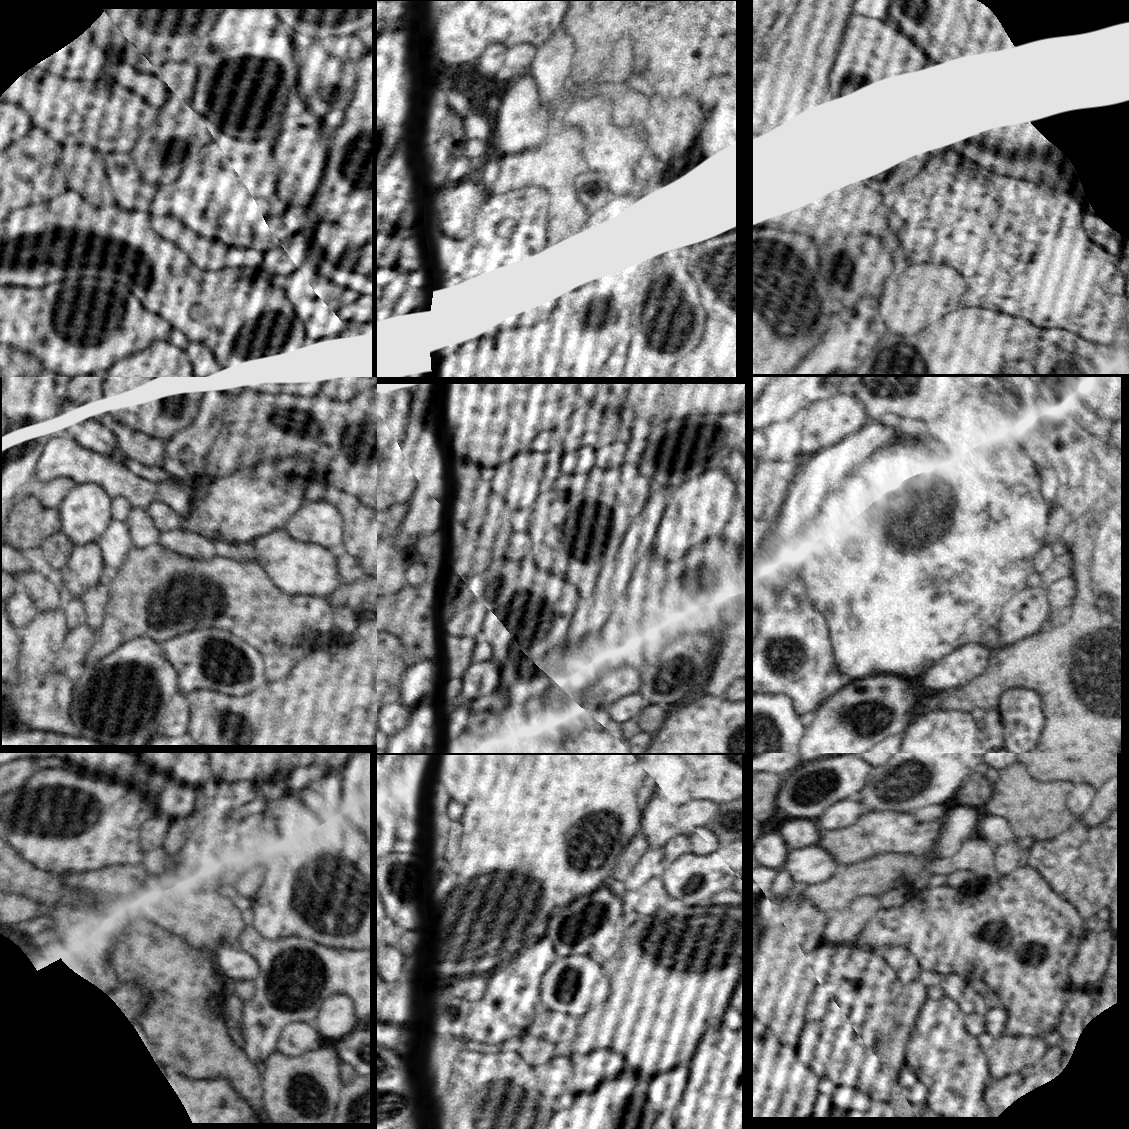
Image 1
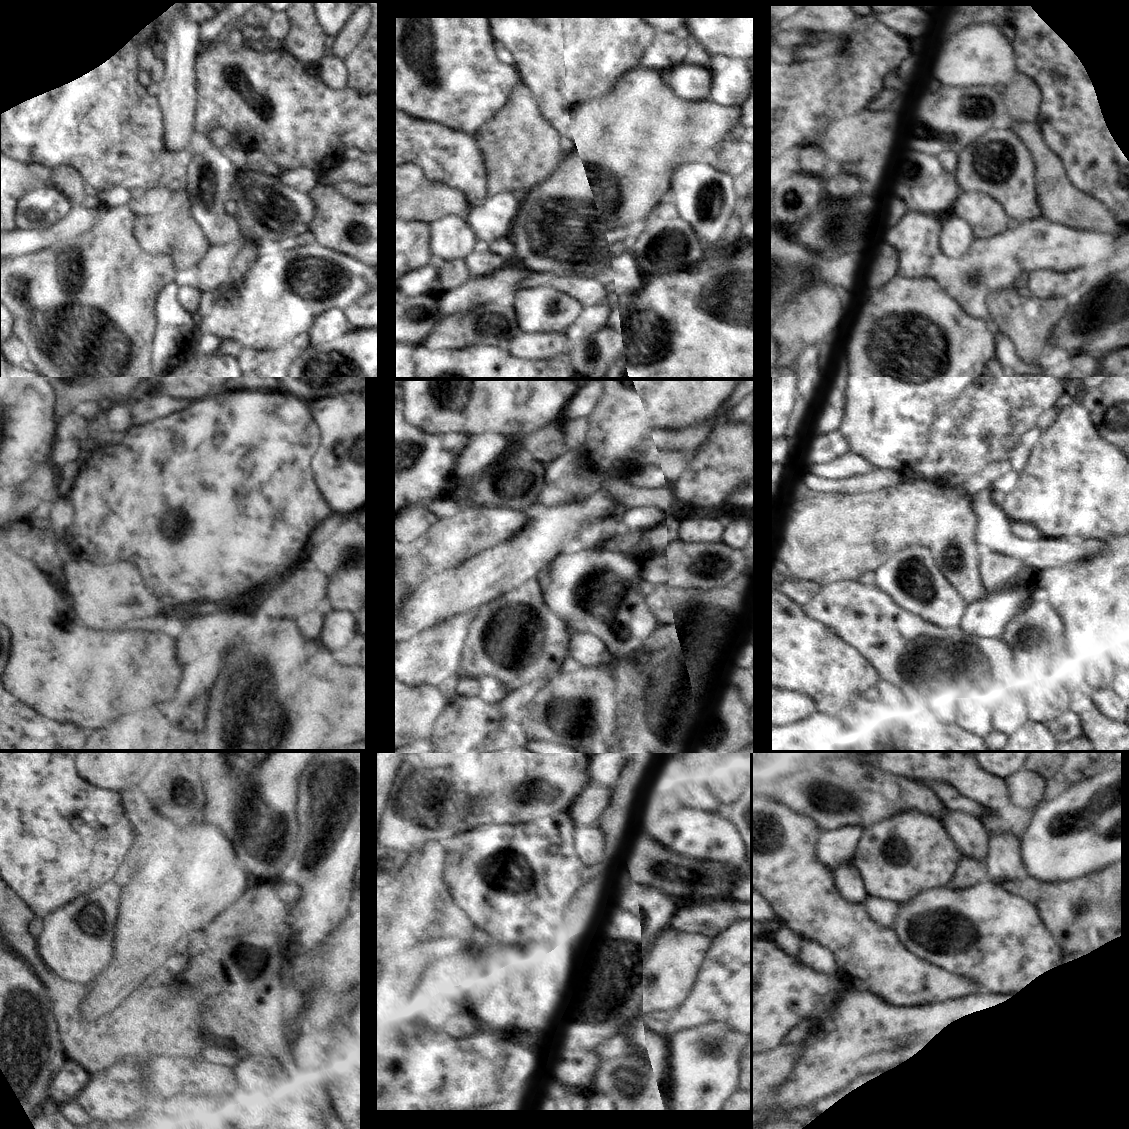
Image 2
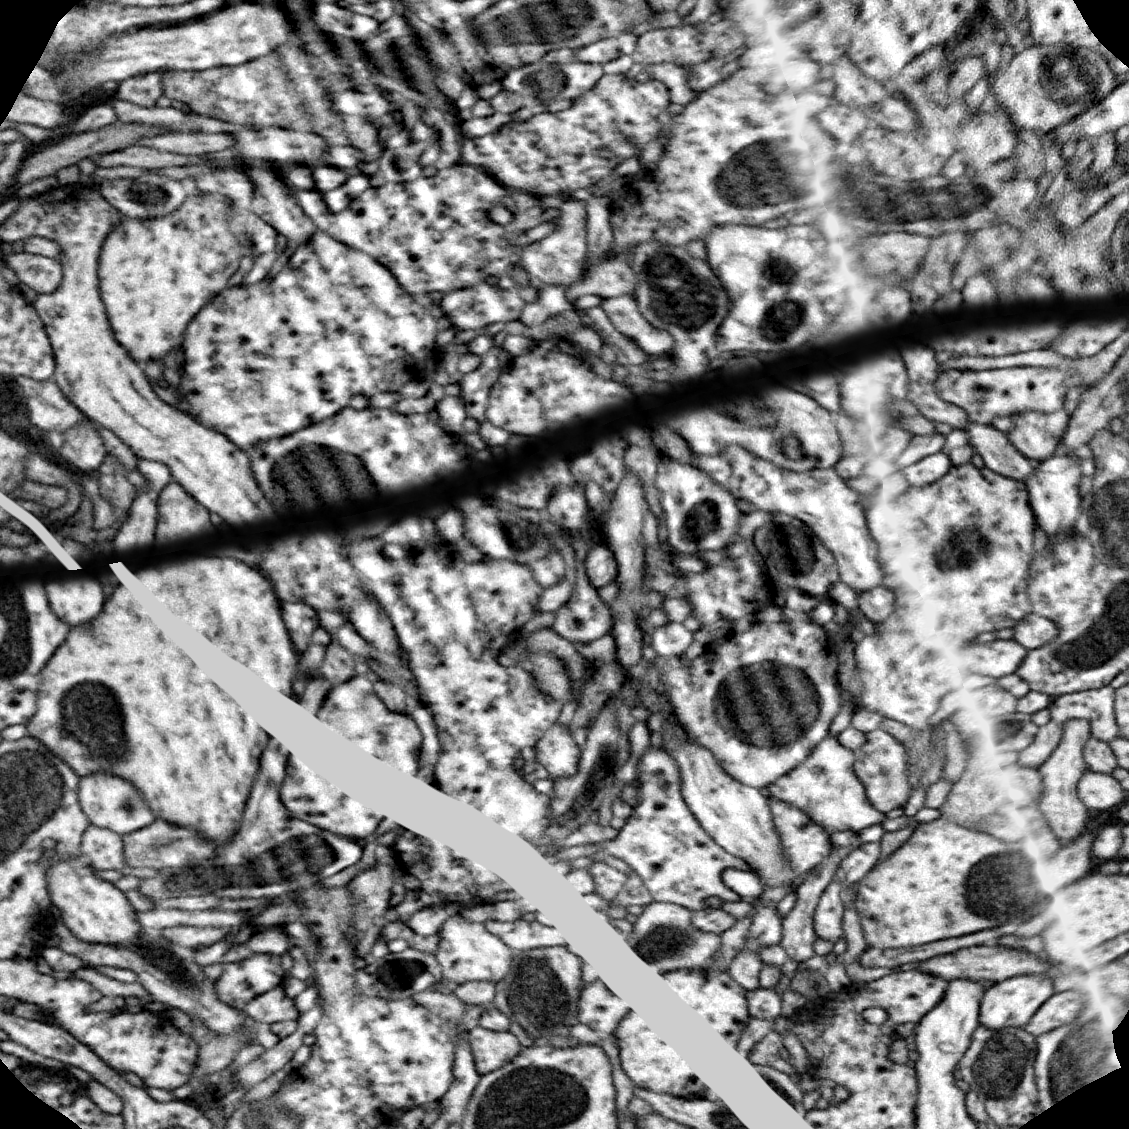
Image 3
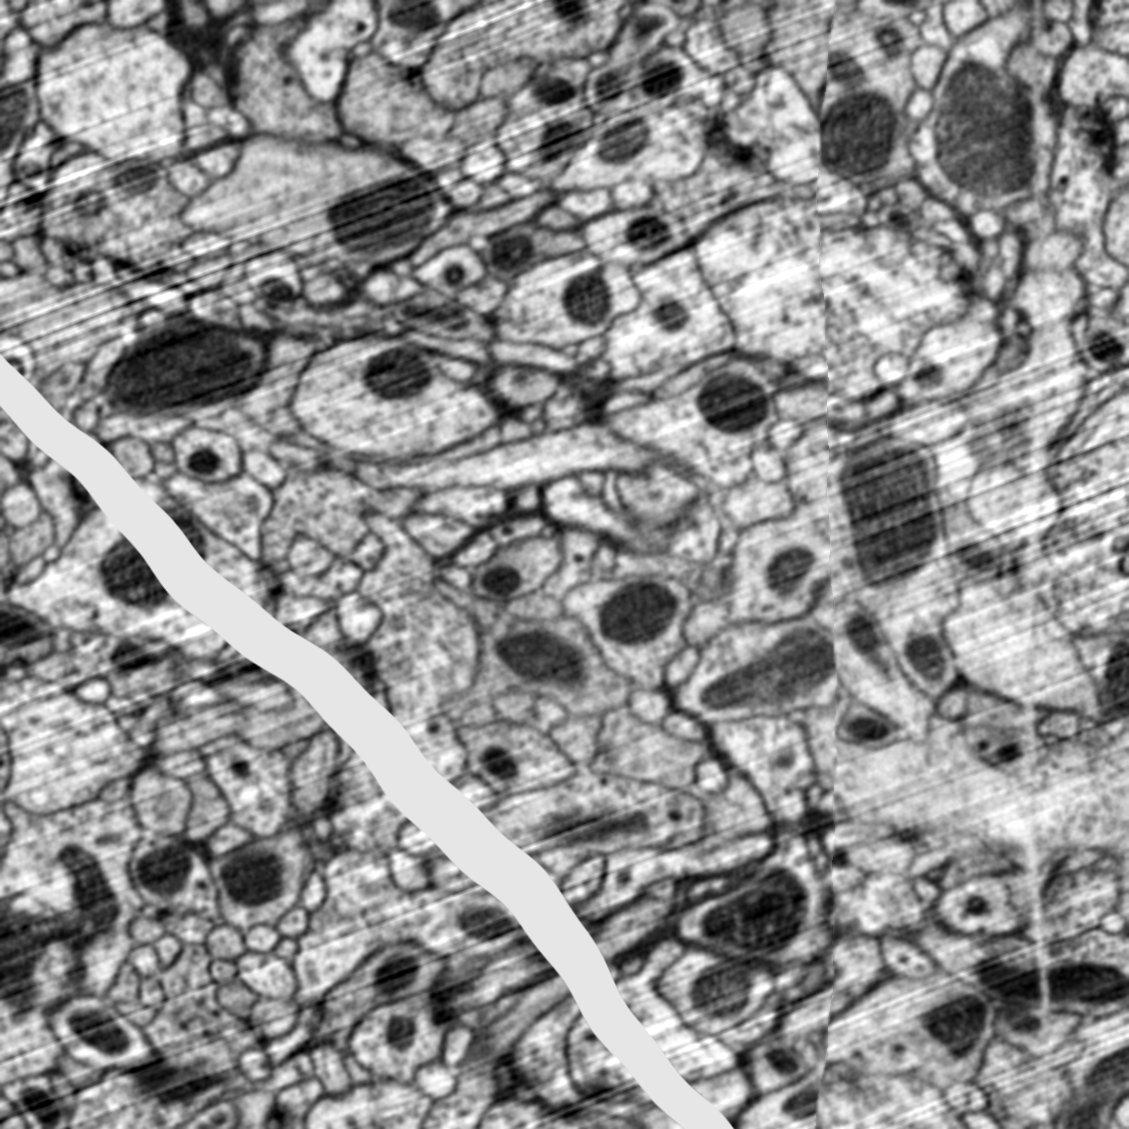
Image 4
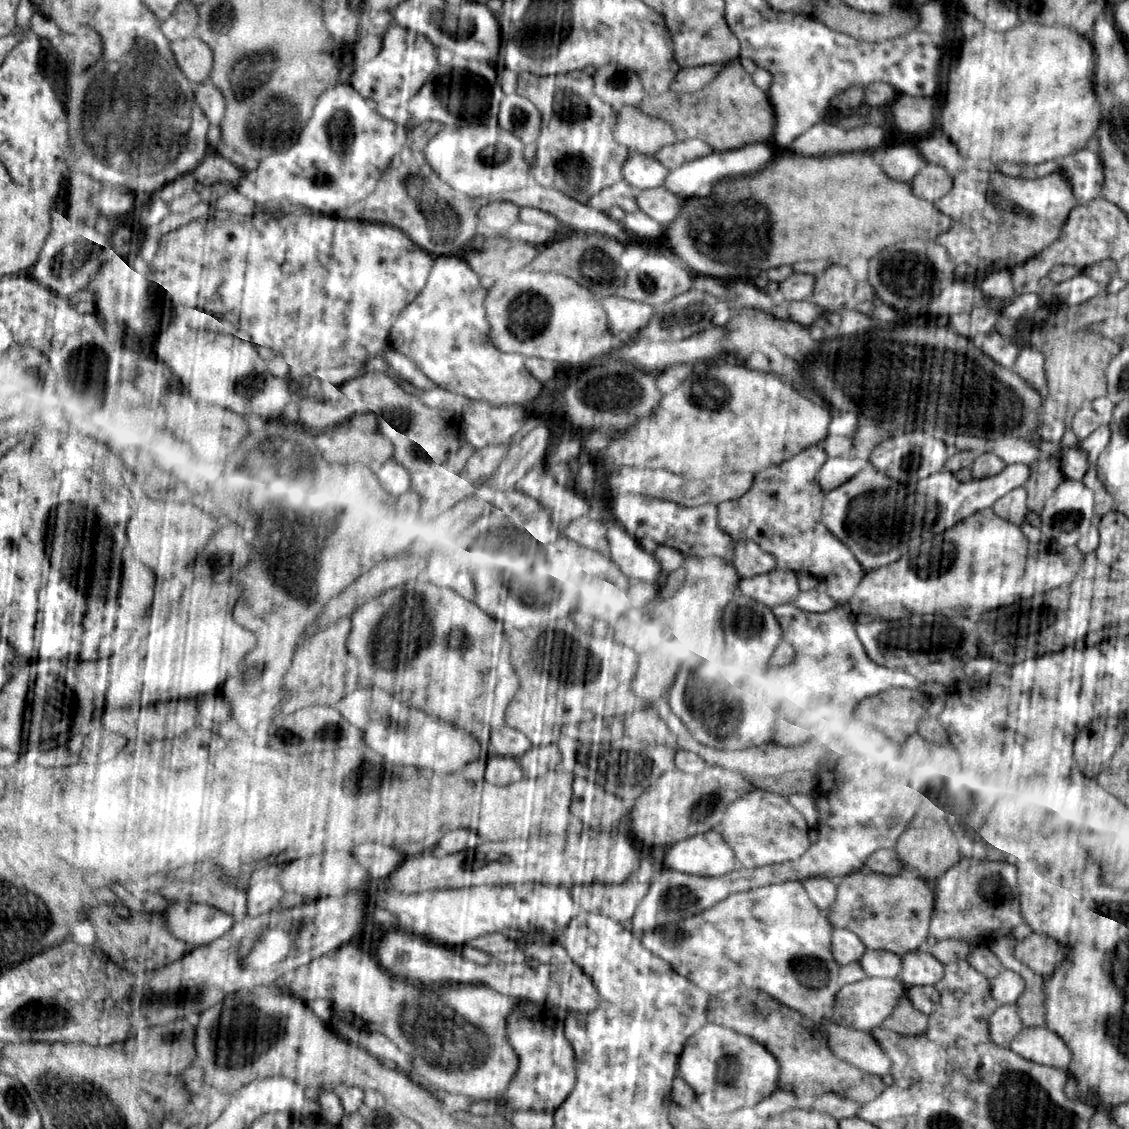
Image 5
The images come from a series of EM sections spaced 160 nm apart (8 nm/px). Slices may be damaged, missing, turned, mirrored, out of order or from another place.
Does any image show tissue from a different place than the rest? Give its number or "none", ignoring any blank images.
3

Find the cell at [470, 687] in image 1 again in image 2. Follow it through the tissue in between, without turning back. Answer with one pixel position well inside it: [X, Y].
[660, 569]

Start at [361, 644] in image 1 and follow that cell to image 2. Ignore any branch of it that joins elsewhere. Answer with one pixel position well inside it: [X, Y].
[827, 538]

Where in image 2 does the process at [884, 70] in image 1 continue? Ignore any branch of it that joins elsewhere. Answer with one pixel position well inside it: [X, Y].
[76, 942]

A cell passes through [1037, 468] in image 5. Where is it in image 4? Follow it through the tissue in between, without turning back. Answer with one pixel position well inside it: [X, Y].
[34, 542]

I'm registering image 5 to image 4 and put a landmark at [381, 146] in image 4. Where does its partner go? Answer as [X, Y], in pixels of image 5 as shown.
[718, 149]

